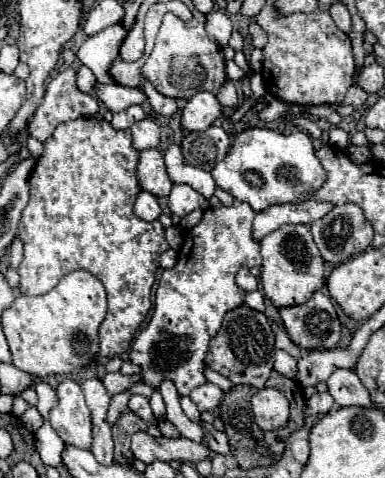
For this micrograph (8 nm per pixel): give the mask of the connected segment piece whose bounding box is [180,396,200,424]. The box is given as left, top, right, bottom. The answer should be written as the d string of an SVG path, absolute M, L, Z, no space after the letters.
M182 396L182 398L180 398L180 402L182 402L182 410L184 410L184 414L186 414L192 422L200 424L200 412L198 412L196 404L194 404L188 396Z

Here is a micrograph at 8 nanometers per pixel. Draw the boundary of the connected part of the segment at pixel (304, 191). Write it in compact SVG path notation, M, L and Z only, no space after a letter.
M250 128L234 138L226 158L214 166L212 178L216 186L260 212L272 204L308 200L326 182L326 170L314 156L312 138L306 132L280 134L268 128Z

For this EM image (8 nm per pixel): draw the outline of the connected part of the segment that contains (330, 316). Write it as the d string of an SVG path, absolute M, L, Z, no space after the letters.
M322 290L300 306L280 310L284 328L292 342L300 348L336 348L340 340L340 322L330 296Z

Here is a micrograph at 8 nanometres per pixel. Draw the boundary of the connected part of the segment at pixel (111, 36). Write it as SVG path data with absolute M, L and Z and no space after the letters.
M118 22L118 24L104 28L102 32L90 36L82 44L82 48L76 52L80 62L94 72L94 76L98 78L100 84L114 82L110 76L110 64L118 58L118 50L120 50L124 36L126 36L126 28Z

